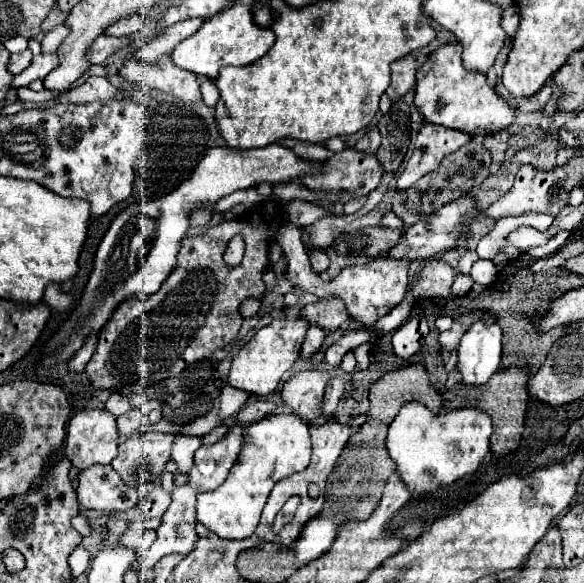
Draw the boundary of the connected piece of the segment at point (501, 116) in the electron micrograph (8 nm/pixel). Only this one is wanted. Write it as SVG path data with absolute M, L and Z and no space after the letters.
M459 42L439 46L435 52L429 54L427 62L419 68L417 86L415 86L415 104L417 104L419 112L423 114L423 118L427 122L433 122L433 124L439 124L439 126L445 126L445 128L453 128L453 130L461 130L461 132L467 132L467 134L477 134L477 130L495 134L499 130L505 130L517 118L517 110L511 108L495 92L495 88L487 84L487 78L481 72L467 72L463 68L463 64L461 64L461 44Z

